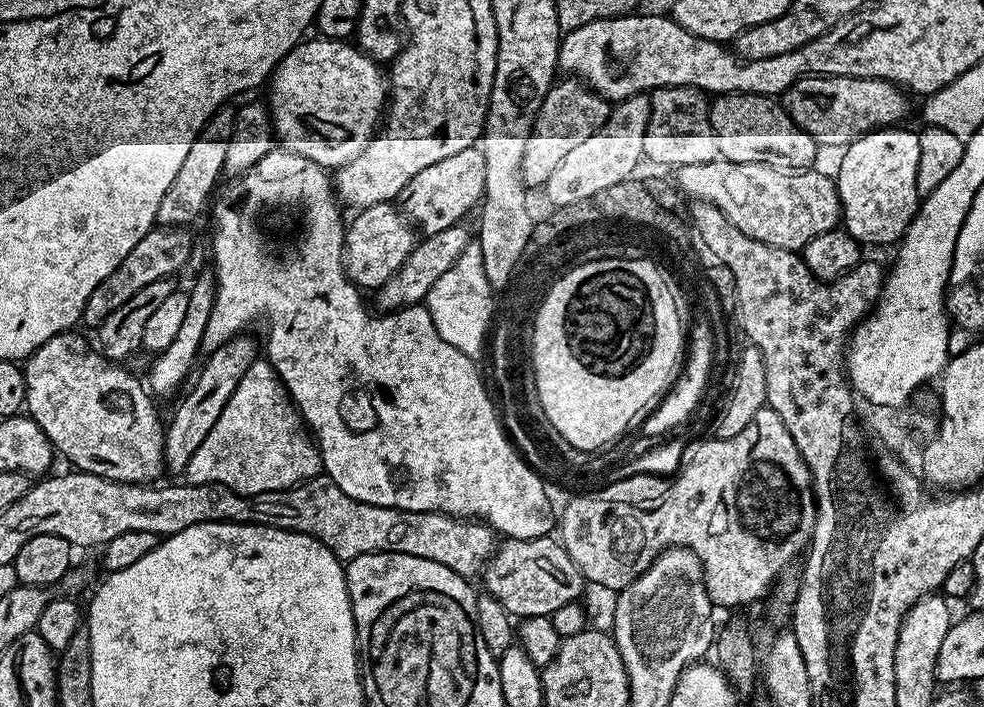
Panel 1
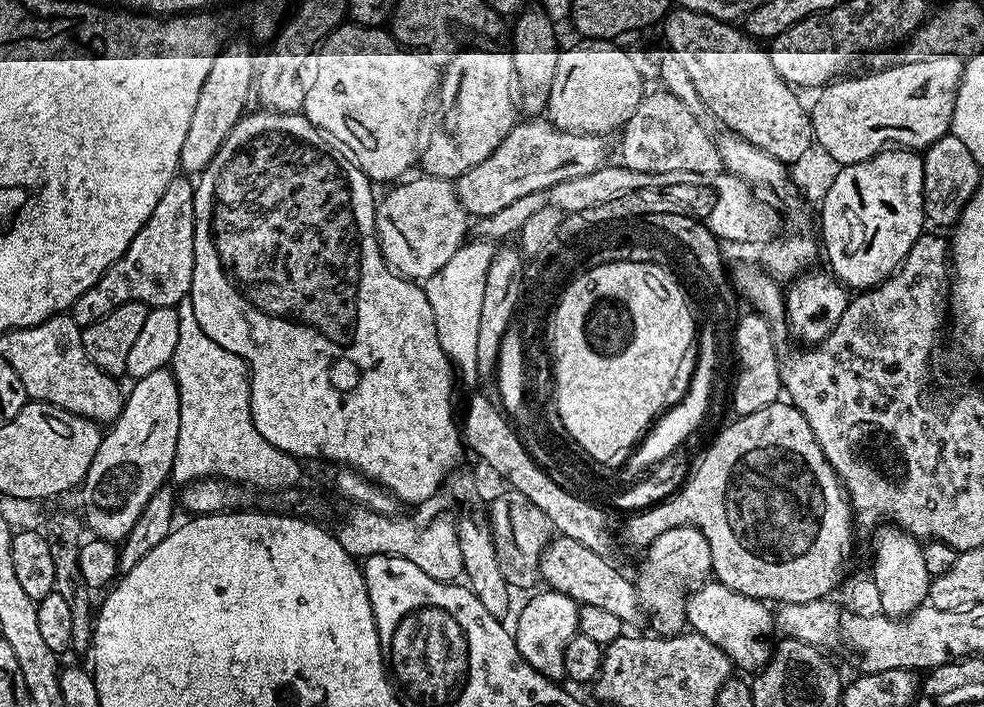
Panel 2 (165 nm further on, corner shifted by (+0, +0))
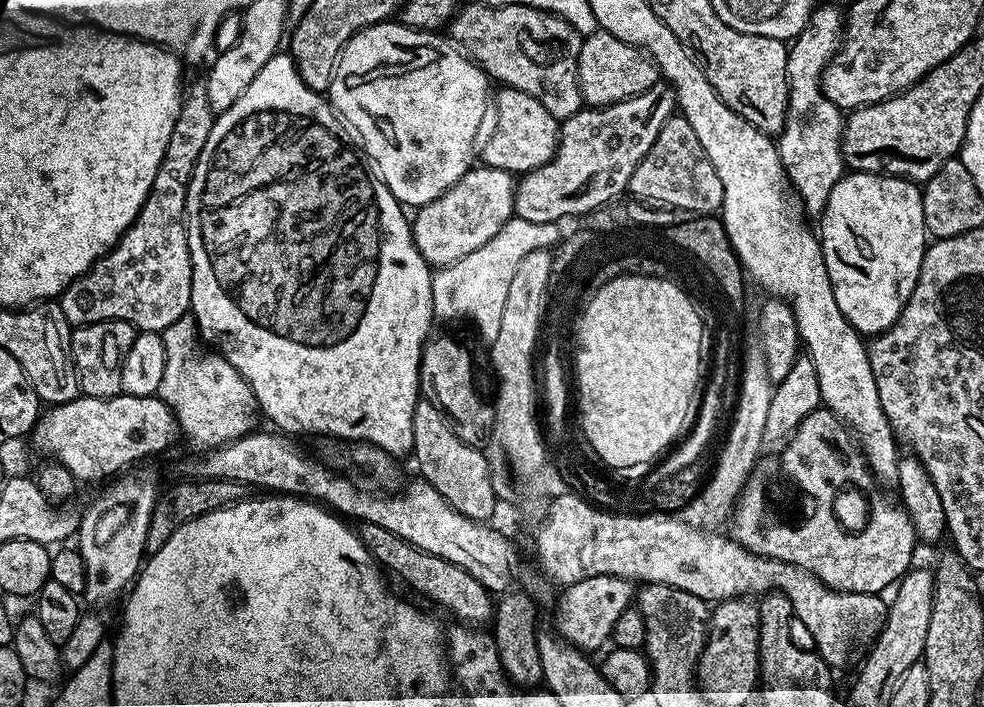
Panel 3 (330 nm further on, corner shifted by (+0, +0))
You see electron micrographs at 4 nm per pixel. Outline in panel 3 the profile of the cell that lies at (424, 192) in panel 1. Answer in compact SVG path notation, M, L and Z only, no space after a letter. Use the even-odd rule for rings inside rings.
M658 82L650 90L629 100L612 104L609 108L575 112L560 124L560 142L550 162L519 177L515 185L515 215L522 217L526 222L556 224L567 216L582 218L587 212L593 212L595 208L613 203L617 198L623 197L634 170L638 170L638 162L646 158L650 146L654 146L654 138L658 138L658 130L662 130L664 123L676 111L675 92L668 87L667 83Z

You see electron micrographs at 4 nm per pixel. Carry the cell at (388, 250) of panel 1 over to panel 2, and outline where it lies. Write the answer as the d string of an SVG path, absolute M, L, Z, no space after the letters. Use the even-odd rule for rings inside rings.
M421 175L405 182L397 183L391 187L394 189L379 199L376 207L376 232L383 258L393 271L399 272L405 279L423 282L440 270L465 243L466 232L470 230L470 217L461 206L455 185L451 181Z

